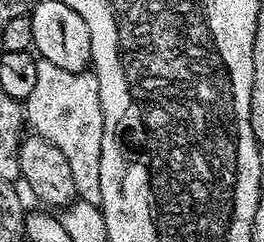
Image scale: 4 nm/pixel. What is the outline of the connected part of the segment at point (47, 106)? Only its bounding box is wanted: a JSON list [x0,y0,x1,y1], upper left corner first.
[26,60,102,205]

